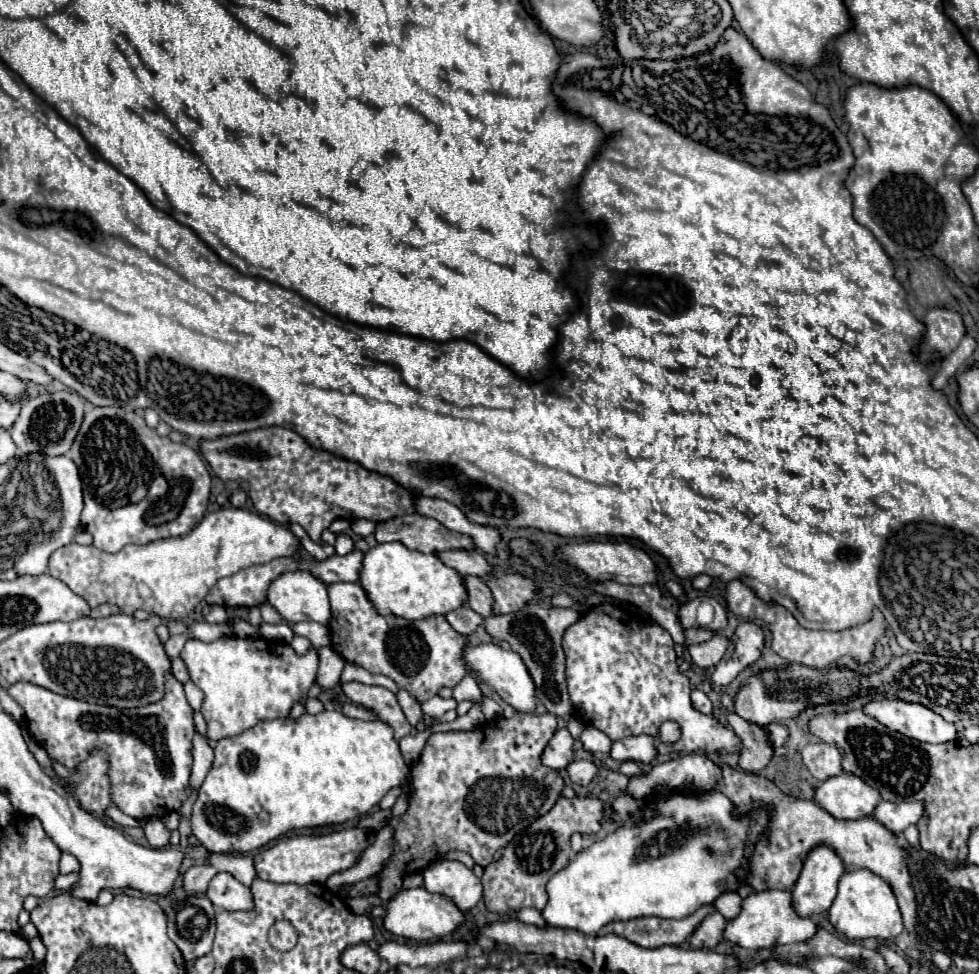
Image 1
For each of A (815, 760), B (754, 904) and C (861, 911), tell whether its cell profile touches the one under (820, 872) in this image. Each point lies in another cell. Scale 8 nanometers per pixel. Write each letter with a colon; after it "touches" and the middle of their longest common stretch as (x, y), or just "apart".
A: apart
B: touches (795, 908)
C: touches (837, 888)

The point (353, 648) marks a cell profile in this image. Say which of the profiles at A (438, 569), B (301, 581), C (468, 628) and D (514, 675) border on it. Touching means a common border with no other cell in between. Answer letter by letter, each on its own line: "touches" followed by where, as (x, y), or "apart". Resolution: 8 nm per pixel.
A: touches (393, 613)
B: touches (329, 605)
C: touches (455, 629)
D: touches (462, 659)

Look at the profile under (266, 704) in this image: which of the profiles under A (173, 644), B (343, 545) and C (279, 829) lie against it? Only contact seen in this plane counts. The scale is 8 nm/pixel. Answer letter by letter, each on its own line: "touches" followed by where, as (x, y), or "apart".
A: touches (183, 647)
B: apart
C: touches (252, 727)

